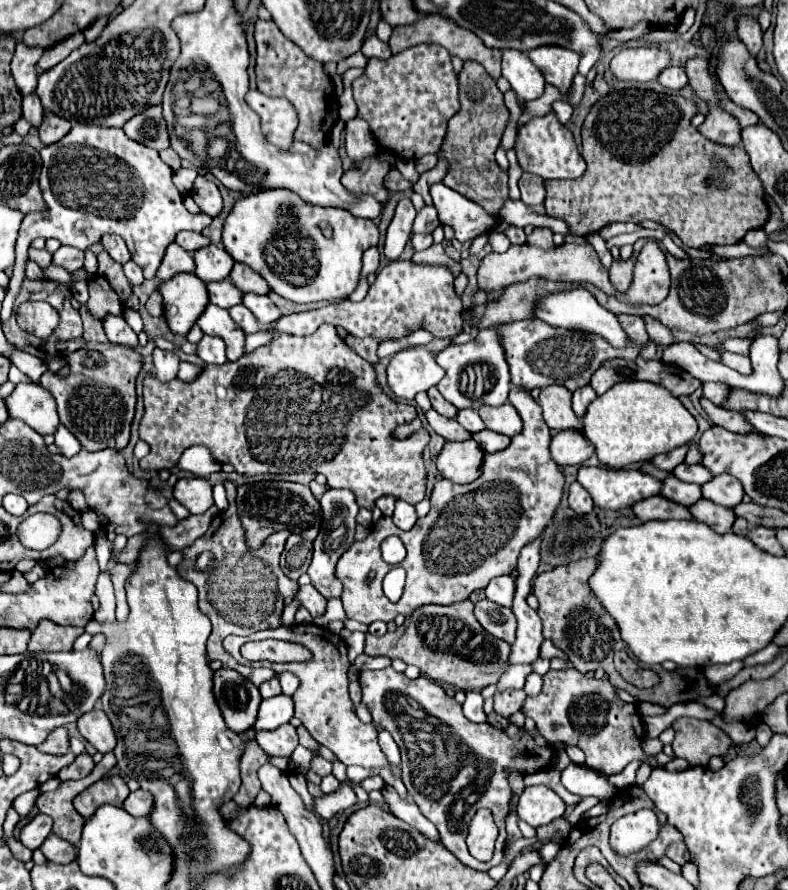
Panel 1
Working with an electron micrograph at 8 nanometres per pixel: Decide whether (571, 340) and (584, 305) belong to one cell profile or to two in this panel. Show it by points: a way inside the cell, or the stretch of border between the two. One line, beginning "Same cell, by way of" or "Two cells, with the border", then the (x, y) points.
Two cells, with the border (535, 318), (541, 319), (554, 327), (563, 327), (564, 329), (573, 329), (599, 335), (616, 349), (625, 349), (628, 346)

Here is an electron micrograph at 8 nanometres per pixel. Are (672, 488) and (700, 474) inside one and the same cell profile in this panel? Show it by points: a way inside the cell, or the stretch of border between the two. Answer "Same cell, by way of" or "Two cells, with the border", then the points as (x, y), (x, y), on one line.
Two cells, with the border (671, 473), (672, 475), (674, 475), (674, 477), (676, 477), (676, 479), (679, 479), (680, 481), (698, 484), (701, 486)

